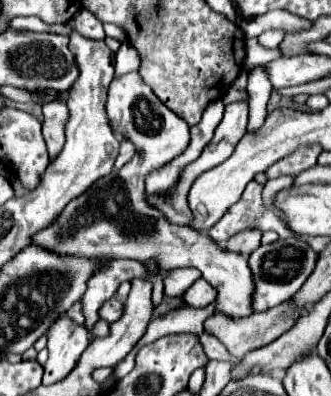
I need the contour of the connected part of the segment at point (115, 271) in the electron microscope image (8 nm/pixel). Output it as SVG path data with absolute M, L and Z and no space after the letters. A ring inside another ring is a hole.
M111 259L109 263L101 265L93 277L89 279L87 291L83 295L83 315L85 315L85 327L91 329L93 323L99 321L99 307L111 299L117 291L117 287L123 281L131 281L133 277L145 277L153 283L155 293L163 293L163 275L153 273L145 269L143 263L139 261L129 261L129 259Z

